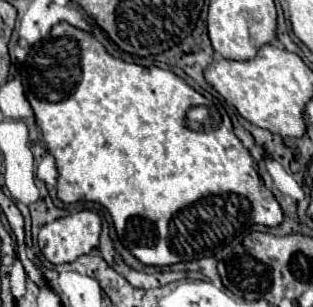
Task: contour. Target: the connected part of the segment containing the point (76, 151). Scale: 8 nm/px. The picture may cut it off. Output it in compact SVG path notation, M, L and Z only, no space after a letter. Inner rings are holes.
M57 23L43 41L39 41L31 47L31 51L29 51L29 55L27 55L27 59L21 67L21 83L23 83L23 89L25 89L25 97L31 103L31 109L35 113L37 125L41 127L47 151L55 157L55 163L57 163L57 173L59 173L57 175L57 197L63 203L75 203L83 197L87 201L101 203L111 213L115 231L117 231L119 239L123 241L123 245L145 265L163 267L163 265L173 265L173 263L181 263L181 261L193 261L193 259L209 257L209 255L219 253L223 247L231 245L251 225L275 227L283 221L283 211L281 211L273 193L267 189L261 177L259 177L253 157L241 145L241 141L235 137L235 133L231 133L221 123L221 117L225 121L229 121L227 115L221 109L221 103L217 99L205 99L203 95L199 95L195 89L191 89L183 79L179 79L169 69L141 67L141 65L135 65L135 63L125 63L121 59L115 59L113 55L109 55L103 49L103 45L91 33L81 31L81 29L77 29L69 23Z

